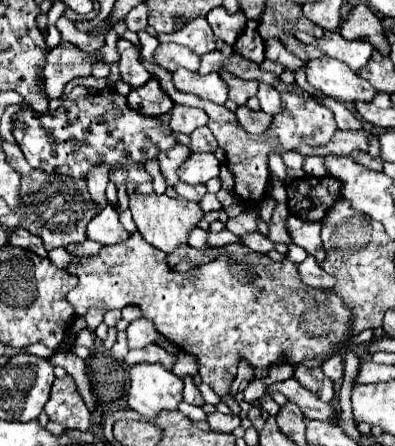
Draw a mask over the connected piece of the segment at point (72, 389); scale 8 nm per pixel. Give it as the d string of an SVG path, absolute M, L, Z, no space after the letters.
M65 375L63 379L55 379L51 389L49 405L45 405L45 413L51 421L61 423L65 429L89 429L89 411L77 393L75 381Z

